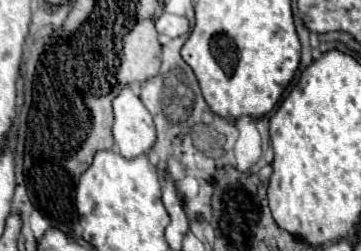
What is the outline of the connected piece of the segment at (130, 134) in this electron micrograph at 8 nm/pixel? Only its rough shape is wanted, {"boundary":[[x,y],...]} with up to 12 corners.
{"boundary":[[132,85],[112,101],[116,149],[148,153],[156,127]]}

